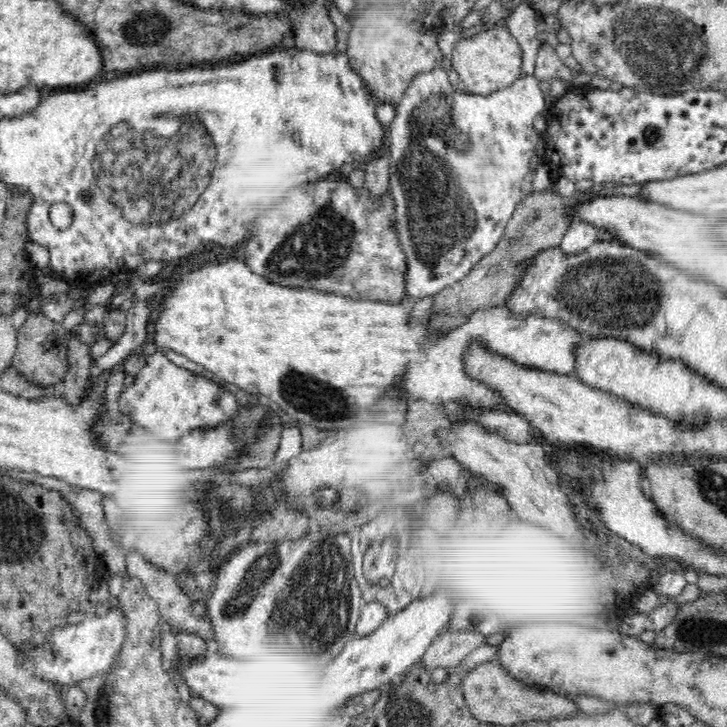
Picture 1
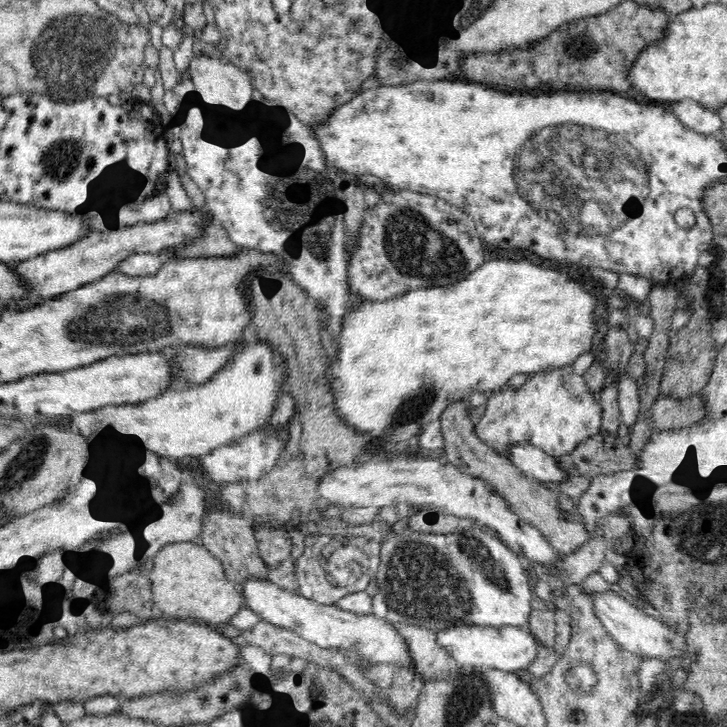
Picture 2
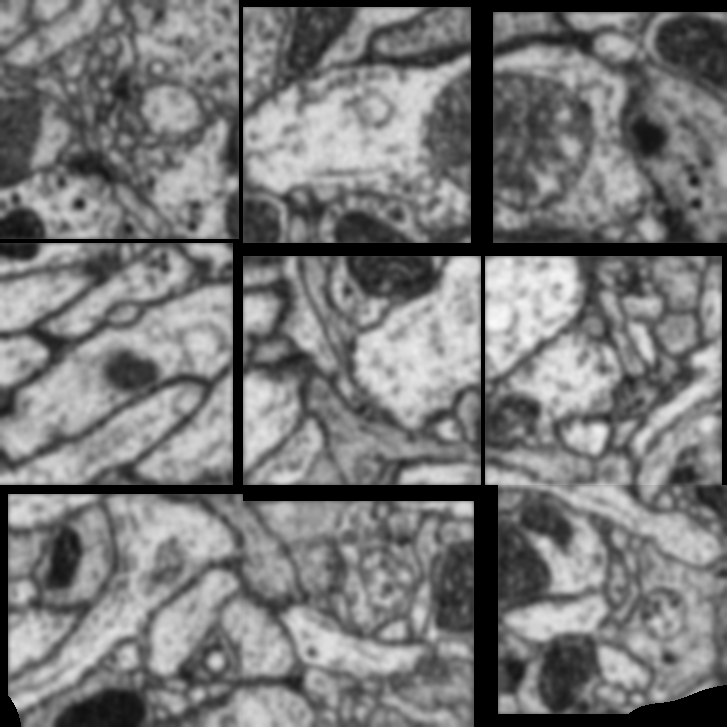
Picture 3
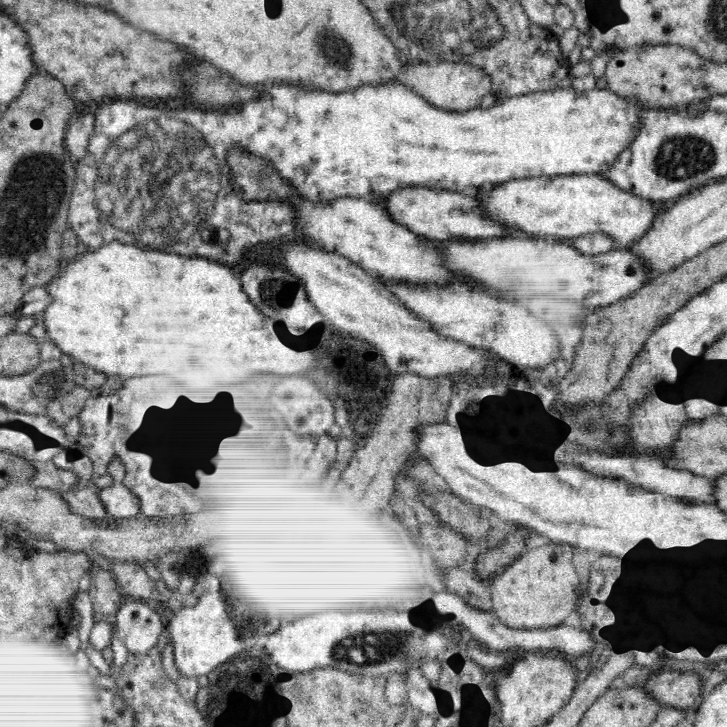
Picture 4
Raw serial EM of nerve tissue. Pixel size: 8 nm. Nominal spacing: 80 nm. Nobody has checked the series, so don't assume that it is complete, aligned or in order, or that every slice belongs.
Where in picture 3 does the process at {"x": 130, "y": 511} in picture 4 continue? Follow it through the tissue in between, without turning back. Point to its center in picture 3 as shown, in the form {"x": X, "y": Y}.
{"x": 589, "y": 436}

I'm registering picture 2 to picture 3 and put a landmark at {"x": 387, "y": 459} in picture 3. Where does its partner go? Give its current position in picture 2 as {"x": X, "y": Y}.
{"x": 354, "y": 461}

